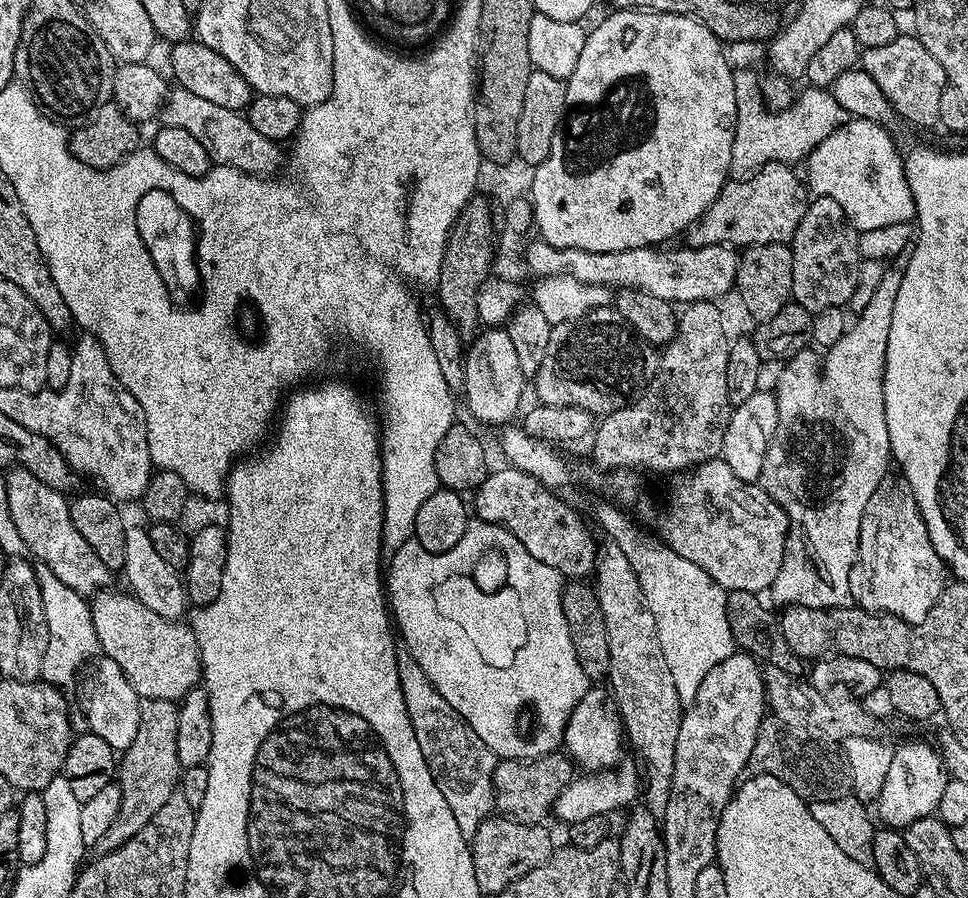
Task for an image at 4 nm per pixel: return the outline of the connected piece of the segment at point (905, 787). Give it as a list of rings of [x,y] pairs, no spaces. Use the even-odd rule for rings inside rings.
[[[904,744],[901,748],[897,747],[892,754],[890,770],[886,773],[886,782],[882,782],[882,790],[874,804],[874,808],[880,811],[879,823],[903,830],[910,822],[933,815],[949,778],[944,770],[944,761],[933,745],[932,748],[928,744]]]

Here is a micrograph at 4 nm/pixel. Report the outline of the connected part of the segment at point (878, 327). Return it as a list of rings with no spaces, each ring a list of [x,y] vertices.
[[[885,267],[882,274],[882,282],[878,282],[878,290],[874,290],[874,298],[870,298],[869,304],[866,305],[866,310],[859,312],[857,320],[860,321],[857,324],[855,321],[848,331],[845,332],[844,336],[838,338],[838,342],[834,342],[834,346],[830,346],[827,350],[805,350],[792,357],[791,360],[781,367],[784,369],[780,372],[780,381],[777,382],[776,388],[774,387],[774,395],[778,402],[780,427],[777,428],[774,438],[766,450],[766,462],[762,462],[762,474],[758,481],[760,487],[764,489],[764,493],[774,502],[778,502],[778,506],[782,506],[782,510],[789,522],[788,541],[786,542],[786,554],[782,558],[782,570],[778,570],[778,578],[774,578],[770,589],[770,595],[780,603],[780,606],[801,604],[807,608],[847,608],[853,603],[848,579],[858,554],[862,514],[866,510],[866,502],[870,502],[870,494],[874,494],[874,490],[878,490],[878,482],[882,482],[884,477],[889,475],[890,461],[892,460],[890,434],[886,430],[884,367],[886,366],[886,342],[890,342],[890,318],[894,318],[894,301],[898,299],[898,286],[902,286],[903,273],[903,267]]]

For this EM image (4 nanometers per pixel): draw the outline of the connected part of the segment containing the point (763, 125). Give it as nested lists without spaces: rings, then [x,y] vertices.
[[[737,67],[732,77],[734,78],[734,102],[738,106],[734,146],[730,146],[730,166],[728,167],[728,175],[733,180],[743,180],[744,177],[751,176],[757,168],[775,160],[780,164],[792,164],[794,160],[792,152],[801,152],[801,154],[812,152],[822,141],[830,138],[834,130],[838,130],[846,122],[846,113],[842,110],[842,106],[838,106],[838,102],[834,102],[829,89],[805,87],[805,92],[801,91],[788,109],[771,112],[764,104],[763,94],[760,92],[761,77],[759,75],[755,76],[748,68]]]

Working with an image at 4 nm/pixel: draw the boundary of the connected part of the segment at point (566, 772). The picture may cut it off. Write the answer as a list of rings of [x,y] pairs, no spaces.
[[[559,751],[537,760],[500,760],[492,775],[492,803],[501,816],[523,824],[539,824],[544,815],[553,811],[558,794],[574,778],[574,765]]]

